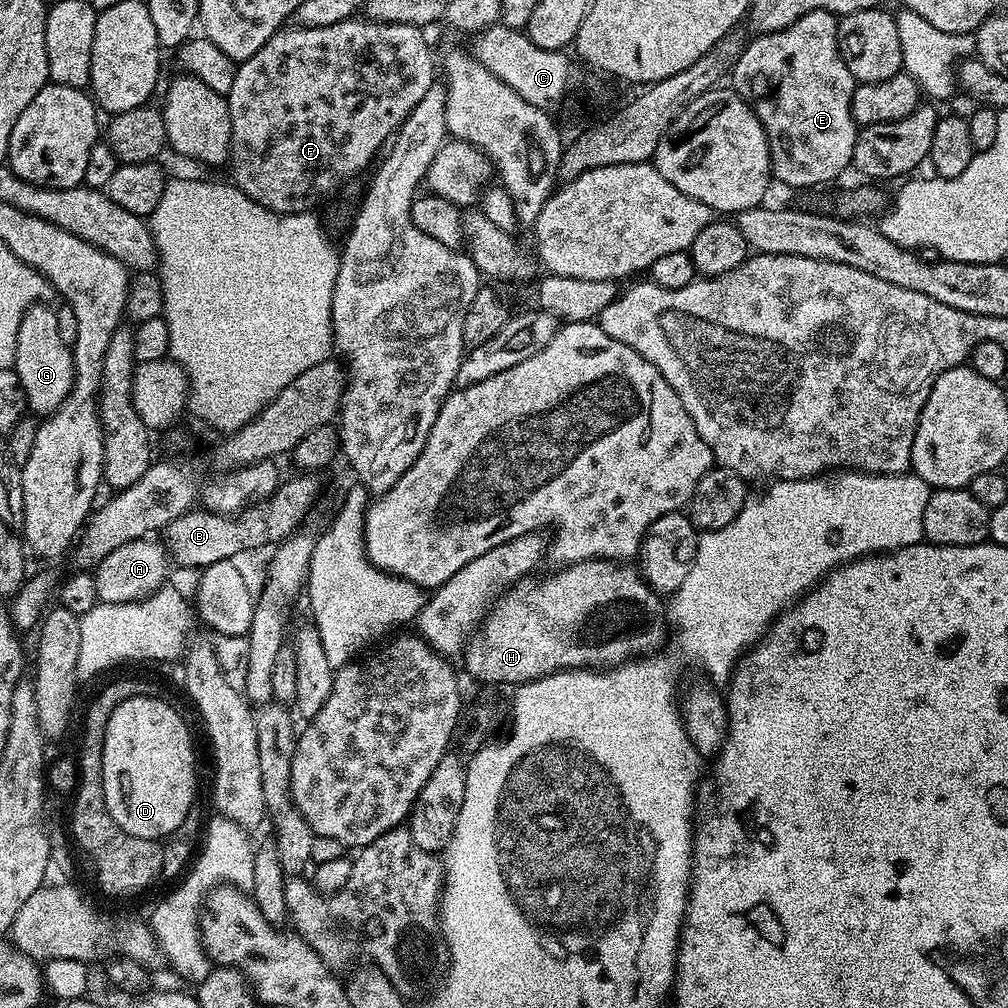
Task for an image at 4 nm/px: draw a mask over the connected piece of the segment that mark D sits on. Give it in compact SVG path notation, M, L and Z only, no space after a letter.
M131 696L117 706L104 727L102 786L106 810L110 810L110 818L114 818L126 834L159 841L182 826L196 800L196 748L187 722L174 705L167 704L160 696Z

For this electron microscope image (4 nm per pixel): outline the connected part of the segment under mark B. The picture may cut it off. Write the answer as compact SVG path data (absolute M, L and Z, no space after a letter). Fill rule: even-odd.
M296 474L293 480L285 479L268 499L253 503L236 515L221 514L216 510L193 510L182 514L163 529L163 543L175 563L177 560L182 567L195 570L239 557L239 552L248 552L251 548L264 548L267 544L275 546L297 531L308 511L315 506L316 495L320 492L316 480L319 479L312 474Z

